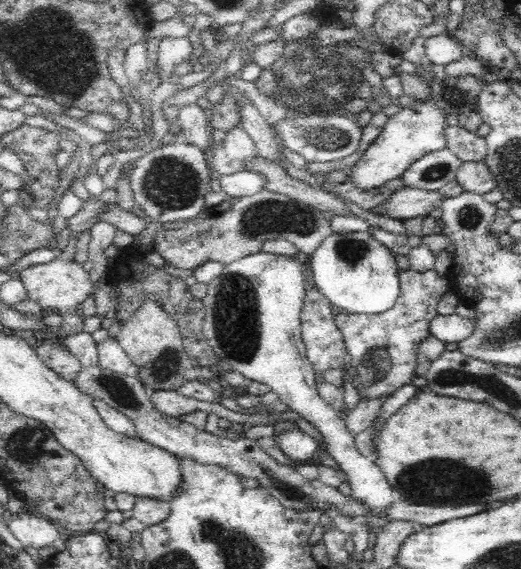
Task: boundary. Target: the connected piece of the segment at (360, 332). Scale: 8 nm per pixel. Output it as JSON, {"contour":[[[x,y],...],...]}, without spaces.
{"contour":[[[411,269],[401,270],[399,279],[400,294],[391,309],[369,315],[337,311],[335,315],[335,324],[341,330],[345,344],[347,344],[348,353],[352,358],[351,366],[345,369],[345,378],[352,382],[360,397],[362,397],[361,401],[375,399],[375,397],[384,397],[386,399],[393,395],[397,389],[412,382],[412,377],[415,376],[415,367],[417,367],[419,346],[430,334],[429,325],[431,325],[431,320],[439,315],[437,311],[439,301],[441,301],[443,295],[450,291],[446,276],[441,276],[434,269],[423,272]]]}

